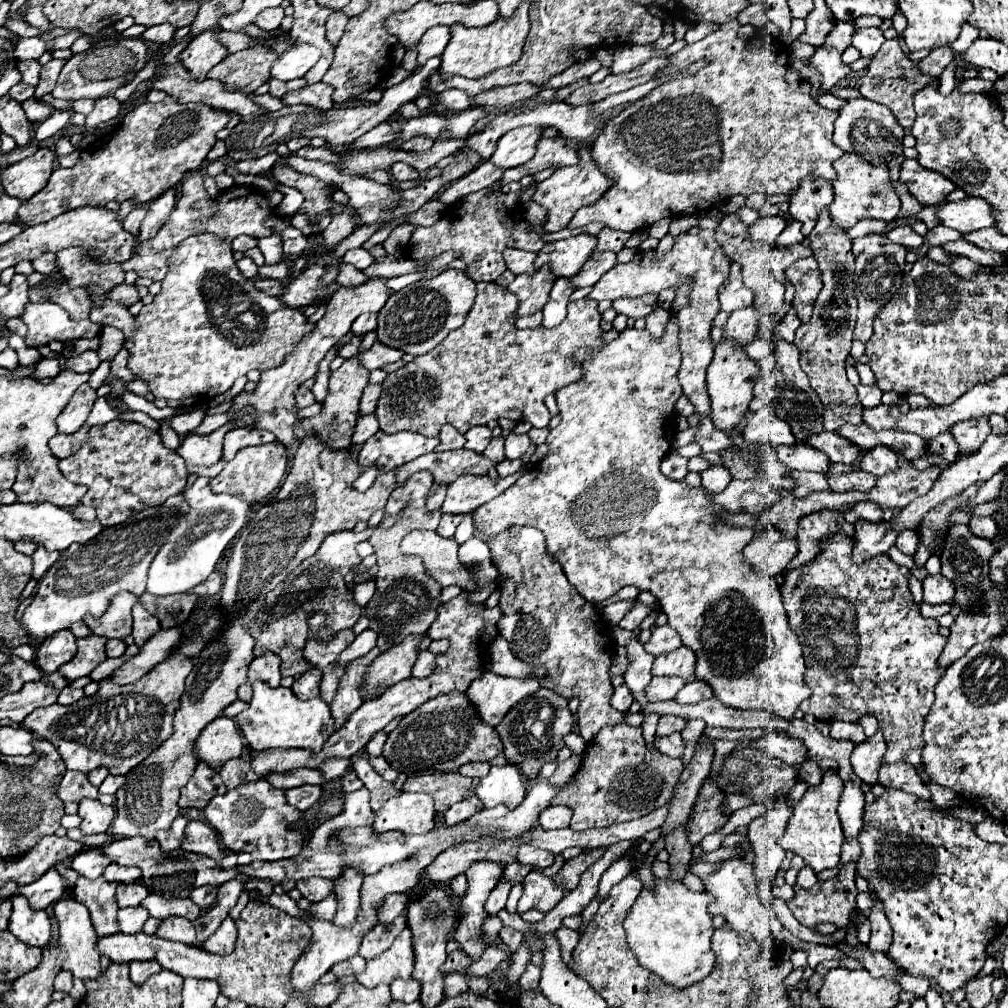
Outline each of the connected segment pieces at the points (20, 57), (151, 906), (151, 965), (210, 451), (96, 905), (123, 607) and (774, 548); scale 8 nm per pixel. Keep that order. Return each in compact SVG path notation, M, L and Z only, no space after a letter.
M21 38L15 46L15 58L18 61L37 60L45 50L47 48L41 38Z
M149 894L141 902L141 906L159 920L165 920L169 916L183 916L187 920L195 920L201 912L201 908L197 908L197 904L193 904L189 898L163 898L159 894Z
M133 960L133 962L129 962L129 968L131 968L131 982L133 984L143 984L149 976L153 976L157 970L161 970L161 966L153 960L149 960L149 962L141 962L141 960L135 962Z
M225 424L219 430L199 436L199 434L187 434L177 448L177 454L185 460L189 474L193 474L193 468L197 466L213 466L223 456L223 436L233 428L233 424Z
M79 878L73 890L75 900L85 904L91 912L91 922L97 932L97 936L111 936L119 932L119 922L117 922L117 896L115 896L117 884L107 882L105 878L97 880L87 880Z
M119 592L113 596L111 606L101 618L87 618L87 626L105 638L125 638L131 634L131 608L137 598L129 592Z
M777 528L757 534L743 550L743 560L763 576L777 576L797 554L797 542L781 536Z

